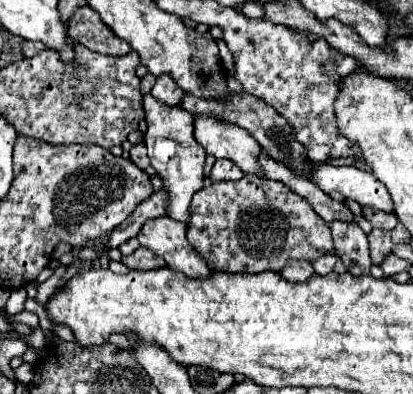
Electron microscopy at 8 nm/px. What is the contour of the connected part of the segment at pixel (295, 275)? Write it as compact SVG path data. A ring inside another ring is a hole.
M288 261L280 271L278 271L286 281L306 281L310 275L314 275L314 269L308 261Z

